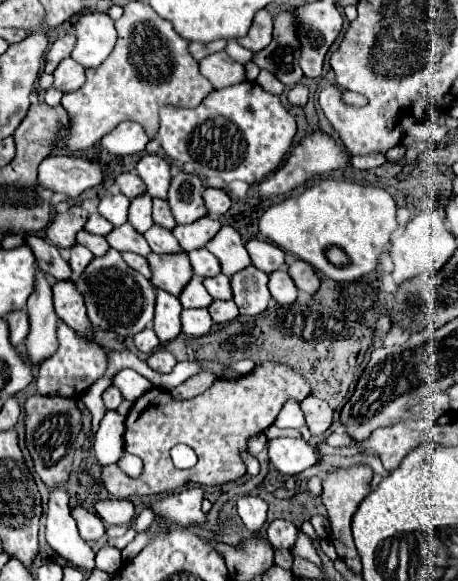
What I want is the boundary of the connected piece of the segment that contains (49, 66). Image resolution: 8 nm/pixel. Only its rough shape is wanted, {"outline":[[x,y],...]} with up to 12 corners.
{"outline":[[62,36],[46,54],[44,72],[52,74],[70,56],[76,38]]}

